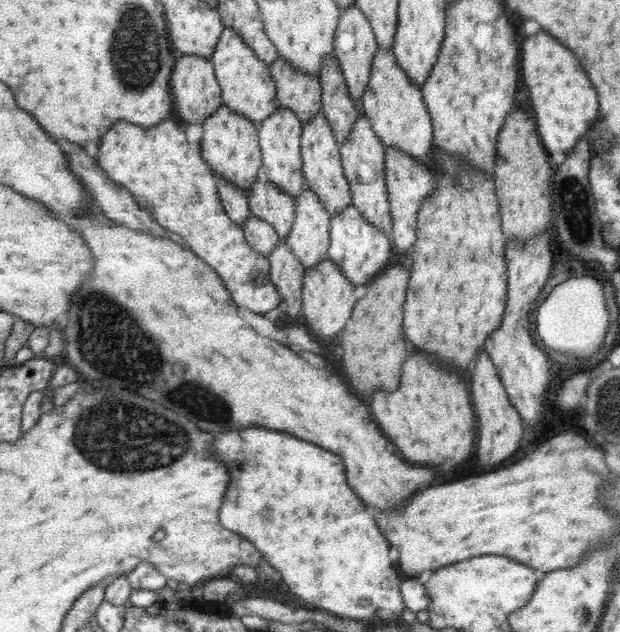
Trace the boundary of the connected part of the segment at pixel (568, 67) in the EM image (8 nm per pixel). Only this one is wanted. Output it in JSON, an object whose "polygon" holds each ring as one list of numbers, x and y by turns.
{"polygon":[[543,31,521,41,519,71,523,85,527,85,529,91,529,101,541,145,553,166,560,165,597,115,595,91,571,51]]}

